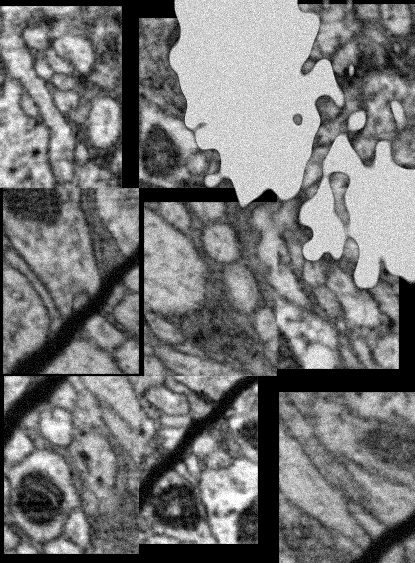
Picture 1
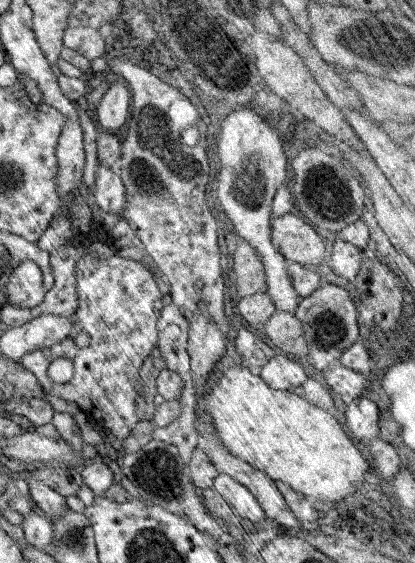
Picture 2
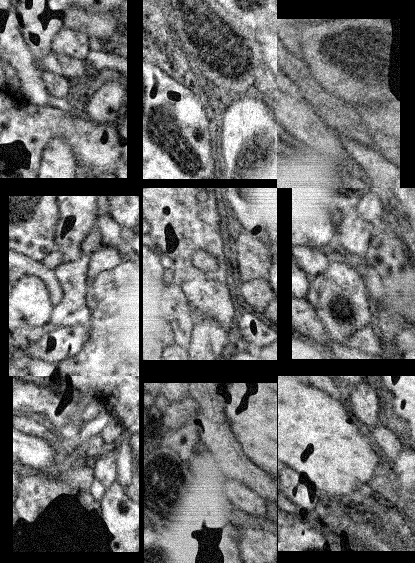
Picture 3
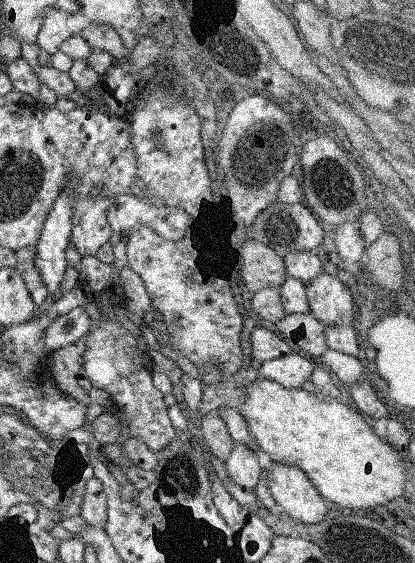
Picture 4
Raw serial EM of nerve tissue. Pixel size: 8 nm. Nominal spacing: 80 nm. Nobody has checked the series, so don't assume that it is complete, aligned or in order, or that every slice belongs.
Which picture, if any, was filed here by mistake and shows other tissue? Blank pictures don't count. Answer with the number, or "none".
none

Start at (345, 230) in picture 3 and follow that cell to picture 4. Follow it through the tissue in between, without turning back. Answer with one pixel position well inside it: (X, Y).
(350, 244)

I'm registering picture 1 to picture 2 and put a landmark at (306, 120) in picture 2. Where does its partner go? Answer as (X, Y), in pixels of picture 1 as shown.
(322, 525)

